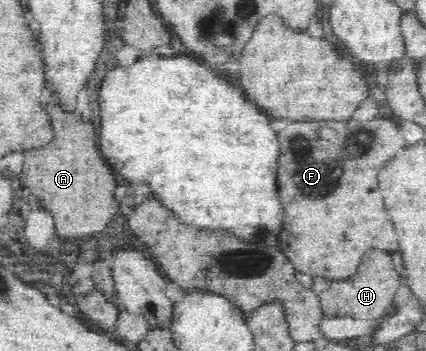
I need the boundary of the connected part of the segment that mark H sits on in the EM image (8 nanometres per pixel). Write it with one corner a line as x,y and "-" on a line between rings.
369,249
355,275
345,279
314,277
311,289
320,298
326,317
353,316
355,319
376,321
385,315
399,287
399,275
391,263
391,255
381,249

